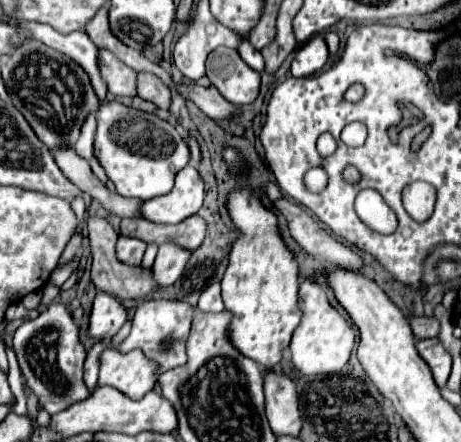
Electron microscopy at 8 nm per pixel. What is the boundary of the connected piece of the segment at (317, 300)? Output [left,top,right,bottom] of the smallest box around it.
[291,279,355,375]

